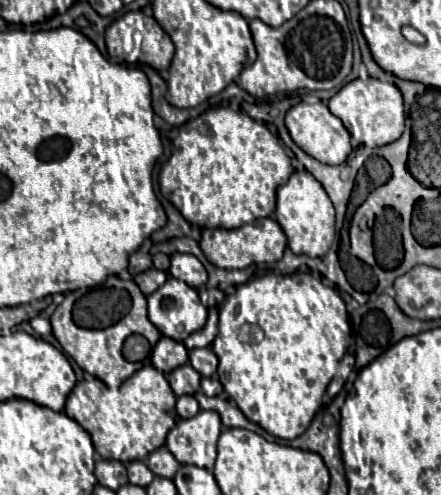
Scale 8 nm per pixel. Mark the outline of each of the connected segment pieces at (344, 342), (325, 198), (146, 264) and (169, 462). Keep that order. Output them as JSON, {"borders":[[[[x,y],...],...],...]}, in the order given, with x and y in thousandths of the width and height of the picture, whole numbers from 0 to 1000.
{"borders":[[[[705,556],[578,560],[515,596],[497,624],[497,673],[478,705],[497,721],[497,770],[560,846],[637,887],[669,887],[705,859],[764,733],[791,703],[796,655],[785,616],[760,584]]],[[[669,345],[646,374],[628,378],[624,442],[642,459],[664,511],[728,519],[746,507],[760,479],[760,422],[732,374],[701,345]]],[[[306,507],[293,515],[293,547],[297,556],[311,556],[315,547],[329,547],[342,539],[342,515],[333,511],[320,511],[320,507]]],[[[361,903],[361,907],[342,911],[333,923],[333,939],[338,939],[338,947],[347,947],[351,960],[383,964],[383,968],[392,968],[392,960],[406,947],[406,931],[392,923],[392,915],[379,903]]]]}

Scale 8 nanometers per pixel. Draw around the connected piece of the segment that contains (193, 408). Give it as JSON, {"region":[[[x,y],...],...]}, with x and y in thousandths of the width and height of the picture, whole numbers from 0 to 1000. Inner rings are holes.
{"region":[[[410,798],[401,802],[401,834],[420,846],[420,842],[438,842],[438,834],[451,830],[451,814],[438,798]]]}

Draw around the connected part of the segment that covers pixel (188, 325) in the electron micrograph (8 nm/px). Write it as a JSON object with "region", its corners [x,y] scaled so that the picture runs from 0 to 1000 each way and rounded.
{"region":[[[383,560],[370,580],[333,600],[338,644],[374,677],[415,689],[469,648],[469,620],[456,616],[438,580]]]}

